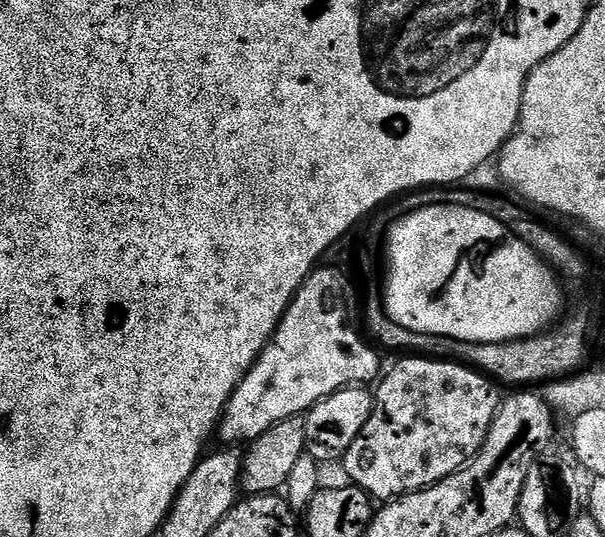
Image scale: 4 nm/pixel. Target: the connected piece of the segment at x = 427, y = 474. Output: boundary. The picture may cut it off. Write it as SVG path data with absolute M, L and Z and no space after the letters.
M419 354L411 357L412 360L403 360L393 365L391 373L378 381L379 388L374 389L373 414L369 422L365 422L365 430L353 438L341 456L343 468L351 479L348 481L354 487L365 489L379 502L398 500L405 494L433 486L465 467L483 448L491 424L499 413L500 389L484 373L462 362L424 358Z

